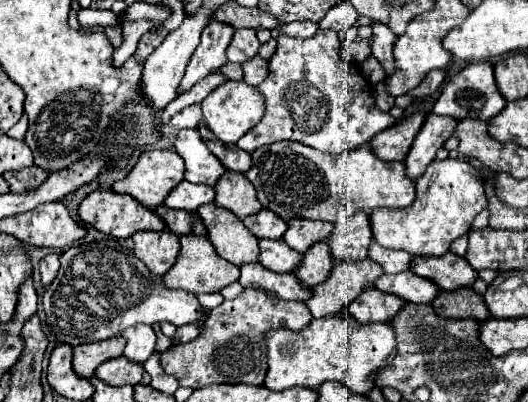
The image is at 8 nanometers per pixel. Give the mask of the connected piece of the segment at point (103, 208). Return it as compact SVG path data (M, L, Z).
M105 190L105 192L91 192L79 206L79 216L83 222L91 224L95 230L109 234L113 238L129 238L139 230L163 230L165 222L151 210L151 208L143 208L143 204L139 204L135 198L131 196L121 196L113 190Z

